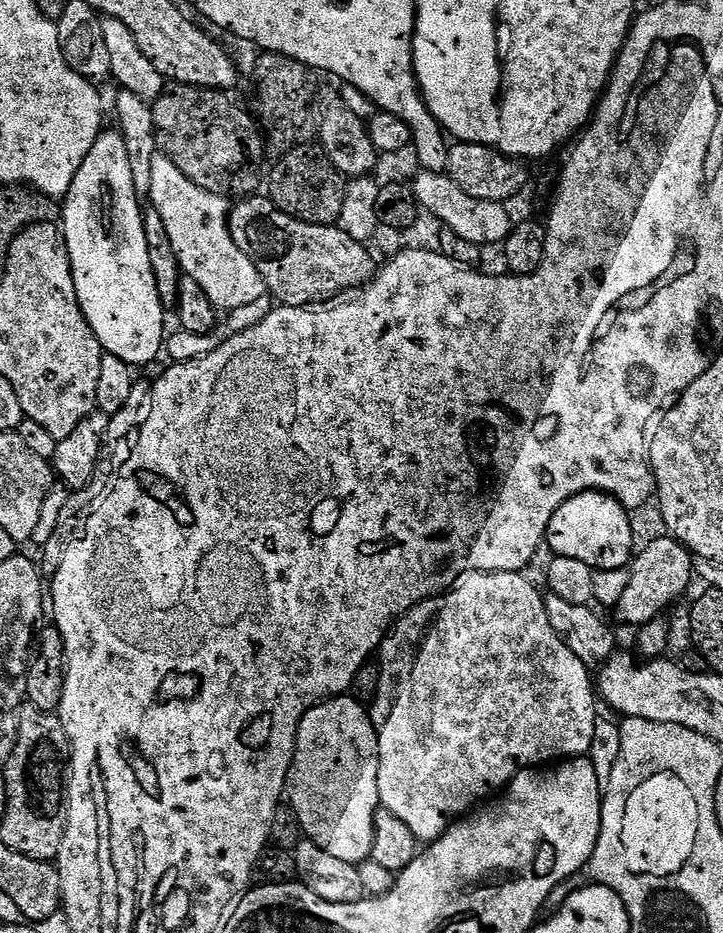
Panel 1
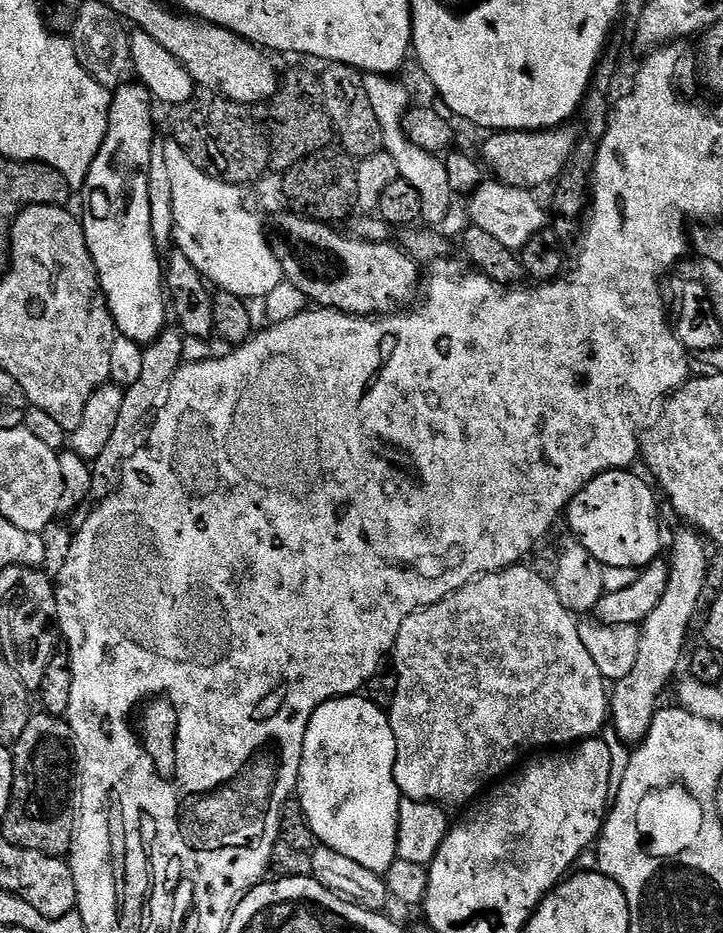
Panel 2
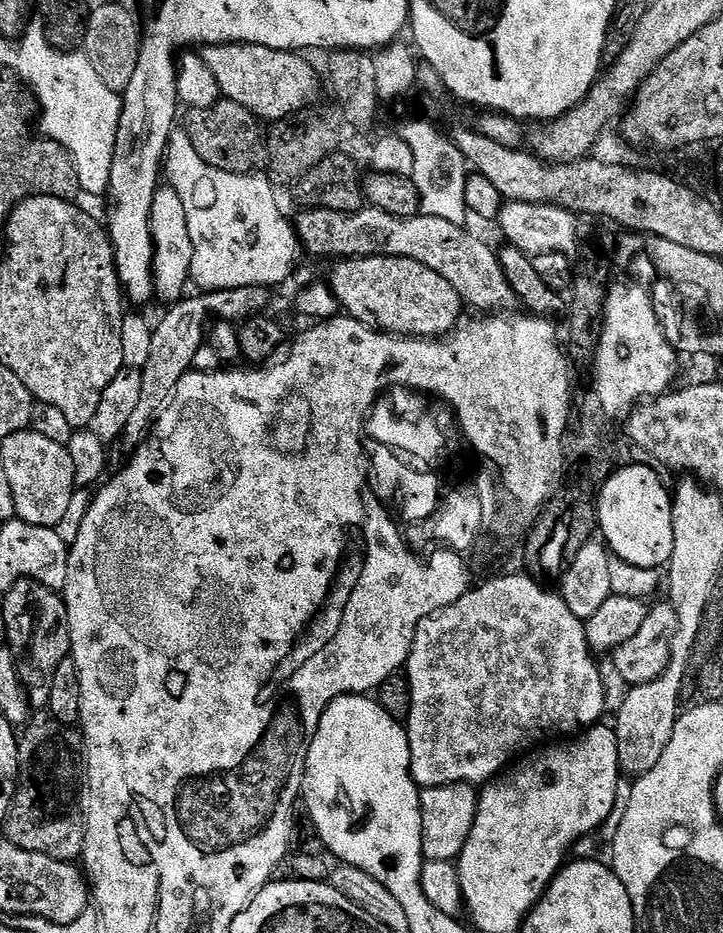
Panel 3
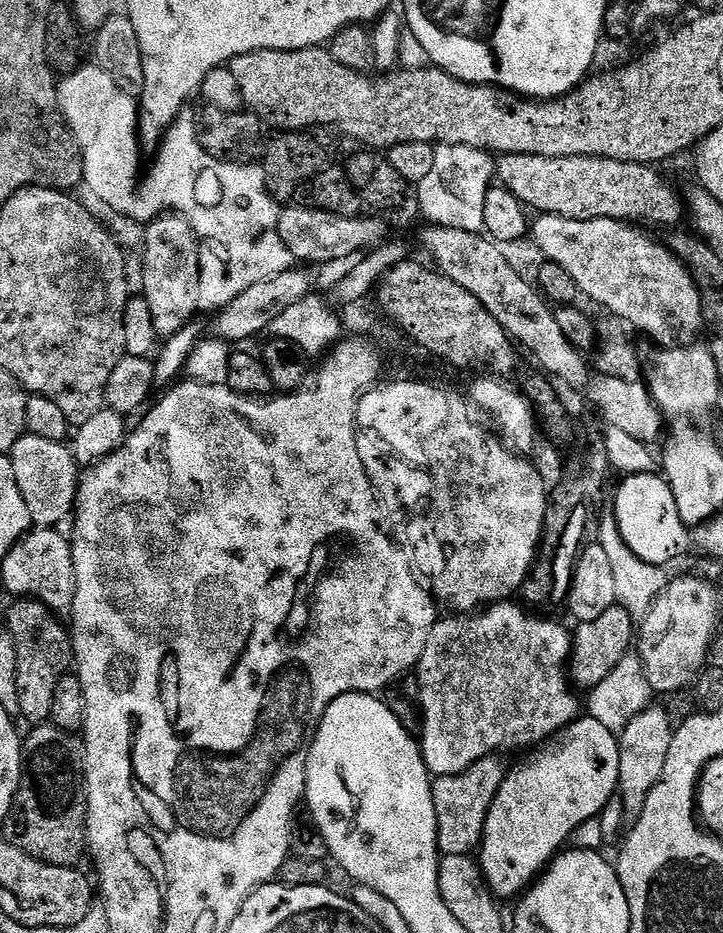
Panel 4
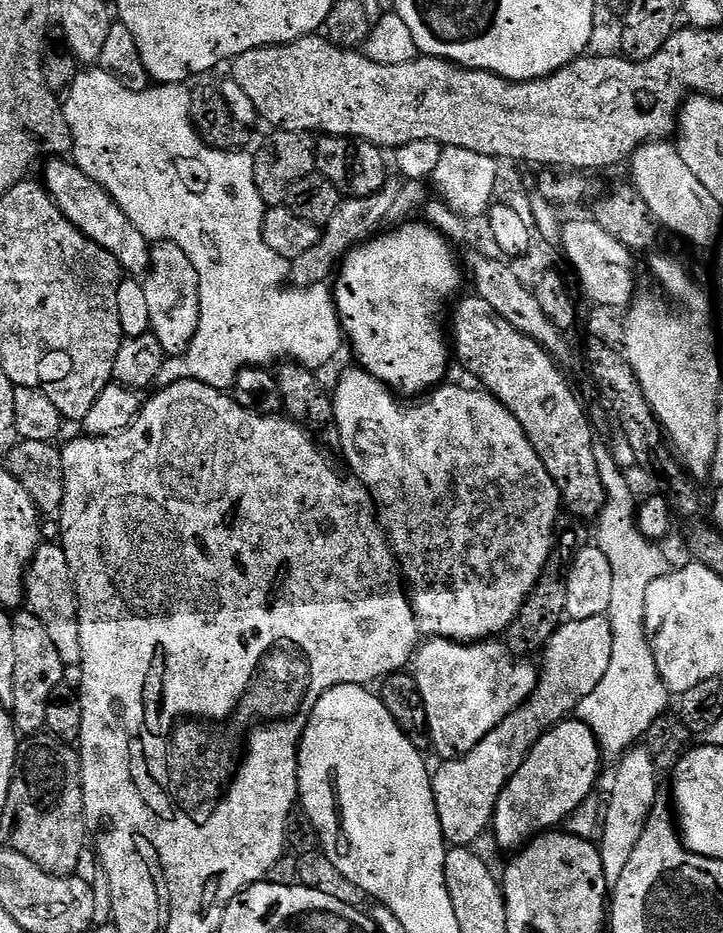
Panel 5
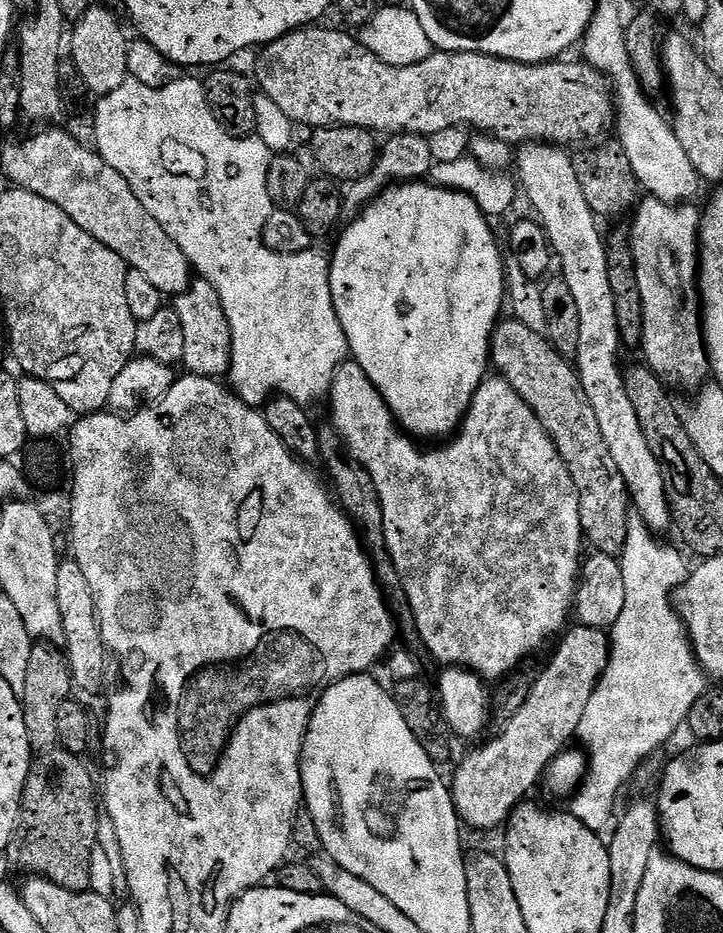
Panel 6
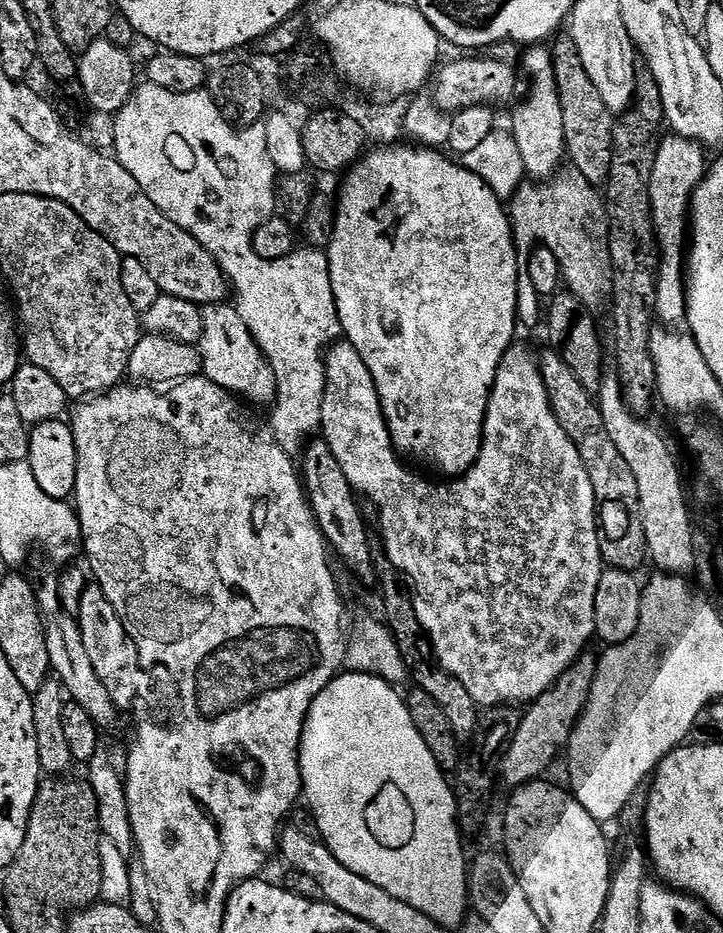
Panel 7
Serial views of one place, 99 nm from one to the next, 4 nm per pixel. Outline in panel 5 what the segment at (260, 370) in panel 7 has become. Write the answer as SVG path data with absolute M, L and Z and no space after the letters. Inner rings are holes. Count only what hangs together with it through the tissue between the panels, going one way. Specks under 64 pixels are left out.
M175 242L157 243L152 261L151 272L147 277L149 280L146 280L152 314L151 331L164 344L167 353L180 354L187 349L200 329L200 275L194 262L190 262L190 258Z

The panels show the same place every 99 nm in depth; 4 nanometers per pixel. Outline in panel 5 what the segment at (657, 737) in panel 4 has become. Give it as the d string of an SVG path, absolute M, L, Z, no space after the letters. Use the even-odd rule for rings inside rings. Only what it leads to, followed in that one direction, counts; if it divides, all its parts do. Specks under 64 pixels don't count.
M636 746L619 757L620 769L616 772L616 781L612 784L612 801L606 804L602 816L602 839L598 847L604 869L609 877L623 877L634 850L654 815L652 807L656 804L656 795L660 792L660 776L656 773L657 757L644 746Z

